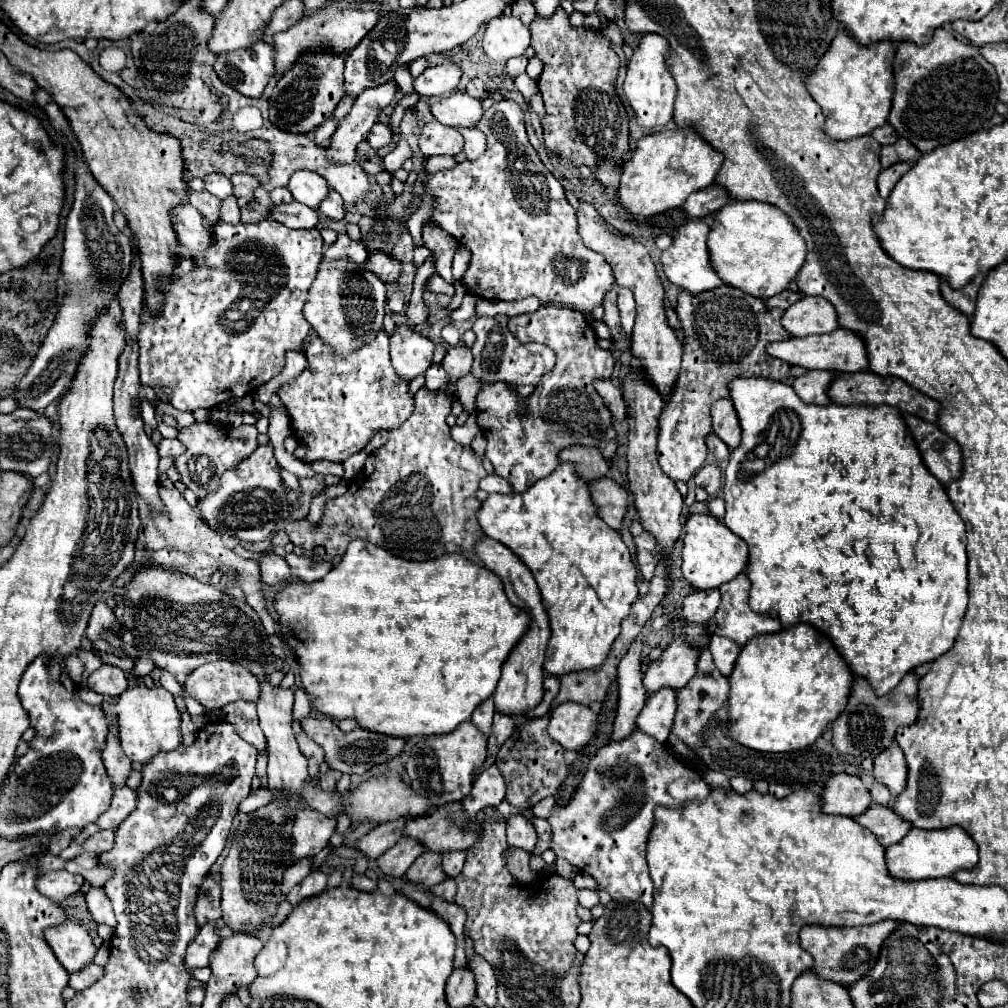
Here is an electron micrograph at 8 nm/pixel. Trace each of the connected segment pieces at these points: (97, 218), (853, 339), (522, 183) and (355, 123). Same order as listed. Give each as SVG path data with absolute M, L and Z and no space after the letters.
M84 161L78 163L76 169L76 191L74 205L66 219L66 239L64 239L64 255L60 277L64 283L64 295L60 301L58 315L36 353L36 359L30 371L22 377L18 391L14 397L20 407L28 407L34 411L44 411L54 399L66 393L72 383L72 375L76 377L76 365L80 365L80 357L84 357L84 349L88 349L88 339L78 339L78 331L88 331L88 321L100 313L100 309L108 309L108 305L120 305L120 285L130 273L132 251L126 233L120 233L114 227L114 201L110 195L98 185L92 173L86 169Z
M836 329L826 335L792 337L792 339L768 345L766 351L772 357L778 357L790 365L800 365L806 369L832 369L842 373L856 373L856 371L868 369L868 355L864 349L864 341L860 341L856 333L848 333L848 329Z
M510 99L494 103L488 111L484 111L478 129L486 135L486 155L476 161L462 161L452 169L438 171L424 183L424 187L436 197L430 219L472 251L470 267L462 279L466 289L478 297L494 301L514 301L534 295L542 303L560 303L582 313L602 307L604 295L616 283L612 267L602 255L584 245L576 229L574 207L568 203L560 181L544 167L526 137L520 105Z
M394 81L360 93L352 111L338 123L338 129L332 135L332 143L328 145L328 157L336 163L354 161L356 145L366 141L372 125L378 123L378 115L394 103L396 93L398 85Z

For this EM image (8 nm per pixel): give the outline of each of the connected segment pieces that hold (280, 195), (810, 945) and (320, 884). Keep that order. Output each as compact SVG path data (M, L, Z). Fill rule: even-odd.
M272 189L270 191L270 199L272 199L272 203L274 205L282 205L282 203L292 203L294 201L294 197L292 197L292 193L288 191L288 189Z
M888 919L888 921L874 923L874 925L864 925L864 927L820 927L820 925L806 925L800 931L800 945L814 957L814 967L812 969L816 971L816 975L820 979L836 981L836 983L842 983L842 985L852 985L860 977L864 977L872 969L872 965L876 965L876 961L880 957L880 949L884 945L884 941L888 939L888 933L894 933L896 925L902 925L902 923L896 923L896 921Z
M316 869L302 883L292 887L292 891L286 897L288 897L288 901L292 905L298 905L300 901L304 901L304 899L308 899L312 895L322 893L326 889L326 881L328 881L328 875L324 871L320 871L320 869Z

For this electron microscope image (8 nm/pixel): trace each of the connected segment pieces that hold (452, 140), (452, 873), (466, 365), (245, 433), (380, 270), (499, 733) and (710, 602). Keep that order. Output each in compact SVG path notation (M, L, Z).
M430 121L420 131L420 151L432 155L458 155L464 147L464 137L458 129L446 127L440 121Z
M448 851L448 853L444 853L444 861L442 861L444 873L454 879L462 871L464 857L466 857L466 851Z
M456 345L456 347L450 347L446 351L446 357L442 361L442 367L446 369L446 373L450 377L460 379L460 377L464 377L464 375L470 373L472 361L474 361L472 351L466 345Z
M192 423L190 427L184 427L178 435L178 439L186 445L186 453L176 457L176 469L182 475L182 483L194 491L194 495L206 497L208 493L216 491L220 487L220 477L224 471L234 469L248 457L254 449L258 449L258 431L254 425L214 425L214 423Z
M368 249L368 259L364 267L372 269L372 273L376 273L386 285L394 285L402 273L402 261L398 257L374 249Z
M496 713L494 723L492 723L492 735L488 737L488 759L486 759L482 769L486 769L486 765L488 767L492 765L492 759L496 759L496 751L508 741L512 731L514 731L514 719Z
M694 591L684 599L684 621L688 623L706 623L720 605L720 591Z

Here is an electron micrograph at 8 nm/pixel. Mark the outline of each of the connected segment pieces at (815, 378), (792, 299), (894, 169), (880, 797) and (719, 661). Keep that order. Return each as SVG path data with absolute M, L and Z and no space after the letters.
M806 371L806 375L796 377L792 387L796 389L798 397L804 403L814 403L814 405L828 405L830 397L828 397L828 389L832 379L836 379L838 373L830 373L830 371Z
M786 289L786 291L782 291L782 293L774 295L774 297L770 297L766 303L768 303L768 307L780 307L780 309L788 309L792 303L796 303L796 301L798 301L798 299L802 299L802 297L804 297L804 293Z
M896 163L888 169L884 169L880 175L878 175L878 191L880 191L880 197L886 199L890 195L890 191L894 189L894 185L900 181L900 177L910 169L910 163Z
M874 783L870 787L870 793L872 793L872 801L878 803L878 805L888 805L892 801L892 795L888 793L888 789L884 789L884 785L880 783Z
M712 635L708 649L710 649L710 653L714 657L714 663L720 669L720 673L722 675L730 675L732 669L734 669L736 659L740 655L740 645L736 645L734 641L728 641L724 637Z

